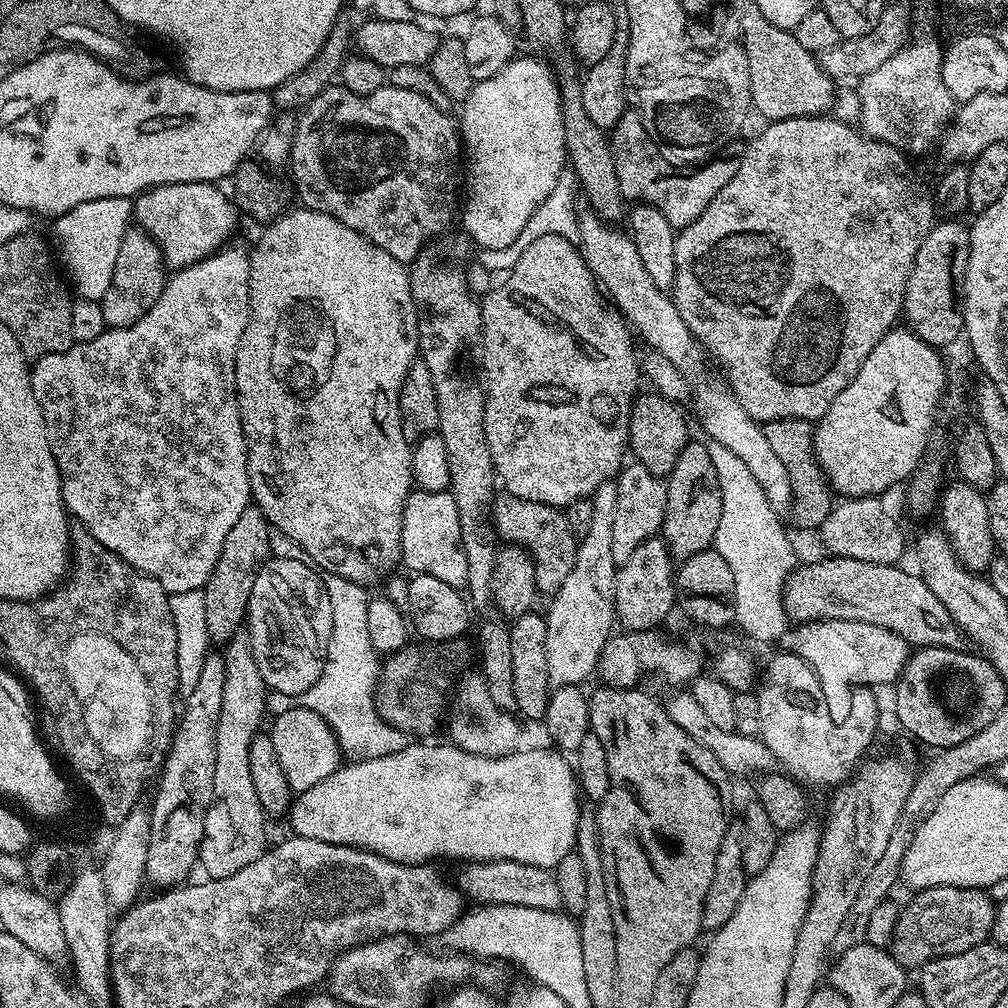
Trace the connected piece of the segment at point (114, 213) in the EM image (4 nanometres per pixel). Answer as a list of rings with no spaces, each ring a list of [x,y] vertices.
[[[115,196],[82,202],[51,221],[50,240],[59,267],[66,273],[67,283],[79,299],[98,302],[106,290],[110,290],[110,278],[114,278],[114,262],[118,262],[118,249],[122,247],[122,238],[130,231],[133,220],[133,201],[127,196]]]

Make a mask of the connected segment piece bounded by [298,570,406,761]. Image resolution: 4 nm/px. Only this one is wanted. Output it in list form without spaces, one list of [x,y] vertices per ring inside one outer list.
[[[319,570],[319,574],[330,598],[332,629],[322,674],[310,690],[298,697],[299,707],[318,713],[332,728],[341,753],[353,761],[402,750],[406,743],[405,733],[386,723],[376,709],[376,681],[380,678],[380,667],[378,654],[373,650],[370,634],[366,631],[369,589],[338,574],[330,574],[330,570]]]

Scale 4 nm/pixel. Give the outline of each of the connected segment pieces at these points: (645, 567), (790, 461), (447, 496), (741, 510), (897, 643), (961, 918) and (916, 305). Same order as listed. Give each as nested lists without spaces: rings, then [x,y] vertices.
[[[663,539],[642,542],[625,564],[616,569],[616,618],[621,629],[647,632],[655,629],[677,607],[678,593],[674,583],[674,561]]]
[[[794,418],[769,420],[763,425],[766,442],[770,442],[774,454],[778,454],[778,458],[782,458],[782,466],[786,466],[786,474],[790,474],[792,483],[790,516],[796,519],[798,527],[816,530],[819,529],[822,522],[826,522],[826,518],[832,512],[834,493],[812,452],[813,427],[813,421],[795,420]]]
[[[414,490],[408,495],[408,501],[404,507],[404,513],[402,514],[402,538],[400,539],[400,559],[403,567],[409,568],[409,573],[421,576],[422,574],[430,574],[430,578],[438,578],[441,582],[446,582],[449,586],[454,586],[458,589],[463,589],[466,585],[466,550],[464,549],[462,542],[462,526],[460,525],[460,519],[458,518],[458,506],[454,502],[451,491],[446,492],[422,492]]]
[[[709,443],[708,449],[722,494],[722,518],[718,518],[714,547],[726,558],[730,574],[734,574],[734,624],[750,639],[768,644],[785,635],[784,582],[797,567],[798,559],[780,525],[781,517],[766,502],[766,494],[762,494],[762,486],[758,486],[750,470],[726,446]]]
[[[810,620],[800,622],[795,625],[796,628],[787,633],[788,640],[787,651],[793,657],[805,660],[809,664],[811,675],[815,676],[817,685],[828,686],[832,676],[845,676],[852,684],[856,686],[872,686],[876,684],[883,676],[892,675],[892,678],[898,678],[906,666],[910,655],[910,645],[907,640],[900,636],[892,635],[890,630],[879,628],[866,622],[854,622],[853,620]]]
[[[934,886],[933,888],[917,891],[913,900],[900,912],[896,925],[892,928],[892,944],[890,951],[895,960],[905,970],[919,970],[932,960],[943,956],[962,954],[966,950],[974,950],[978,945],[985,943],[992,933],[994,918],[996,917],[995,899],[988,897],[989,893],[983,888],[960,889],[954,886]]]
[[[944,218],[933,223],[922,246],[918,246],[904,291],[903,323],[937,350],[961,339],[964,331],[964,275],[970,258],[970,228],[962,221]]]

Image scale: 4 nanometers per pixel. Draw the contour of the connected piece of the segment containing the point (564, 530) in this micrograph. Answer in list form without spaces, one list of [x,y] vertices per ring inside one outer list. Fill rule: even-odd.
[[[500,494],[495,497],[490,508],[490,524],[501,541],[517,544],[525,548],[532,556],[536,591],[551,598],[566,582],[570,570],[574,570],[578,537],[570,530],[570,522],[560,508],[548,504],[535,504],[529,500],[520,500],[516,496]]]

